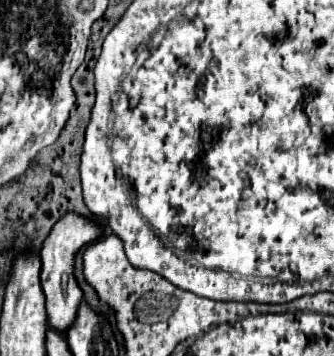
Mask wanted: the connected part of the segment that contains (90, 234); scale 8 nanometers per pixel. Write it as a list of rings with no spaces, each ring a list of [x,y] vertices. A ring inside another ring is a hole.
[[[74,213],[62,217],[62,221],[58,221],[58,225],[54,225],[54,229],[50,231],[48,239],[44,241],[42,253],[40,253],[40,261],[42,261],[42,271],[40,271],[40,285],[46,297],[46,325],[52,331],[58,333],[68,333],[68,329],[74,325],[76,317],[78,317],[78,307],[82,301],[82,291],[74,279],[74,255],[76,251],[86,245],[92,243],[94,239],[98,239],[102,233],[100,225],[94,221],[88,221],[84,217],[74,217]]]

